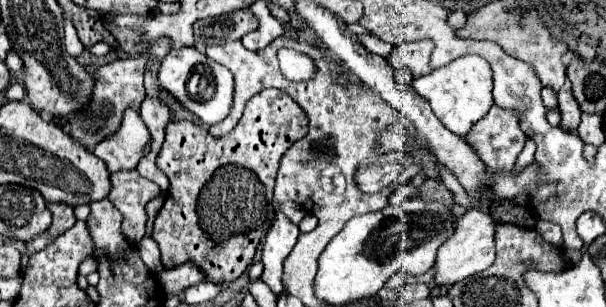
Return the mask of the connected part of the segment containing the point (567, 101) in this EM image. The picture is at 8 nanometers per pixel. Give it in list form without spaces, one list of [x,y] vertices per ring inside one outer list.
[[[568,89],[558,91],[558,109],[560,109],[560,113],[562,113],[562,123],[560,123],[560,127],[562,127],[564,131],[576,131],[576,127],[578,127],[578,123],[580,123],[582,111],[580,111],[580,107],[578,107],[578,103],[576,103],[572,91],[568,91]]]

